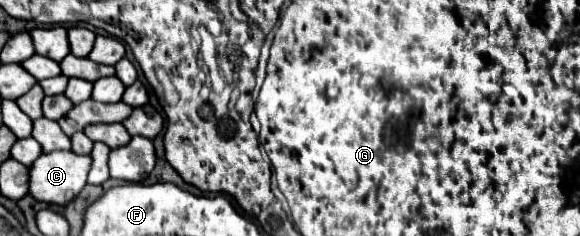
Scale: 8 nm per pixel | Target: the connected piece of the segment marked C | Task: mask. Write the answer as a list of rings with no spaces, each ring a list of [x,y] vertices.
[[[50,152],[50,154],[42,154],[32,164],[32,168],[30,168],[30,194],[36,200],[40,200],[40,202],[66,206],[88,184],[90,166],[92,166],[92,158],[90,156],[78,156],[74,152]]]

